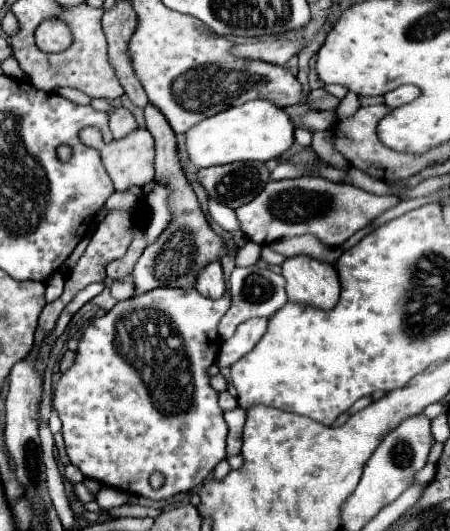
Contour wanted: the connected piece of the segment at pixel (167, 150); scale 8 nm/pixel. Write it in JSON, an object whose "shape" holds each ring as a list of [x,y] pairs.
{"shape":[[[147,105],[145,125],[155,139],[155,181],[161,181],[161,179],[167,181],[165,187],[171,191],[167,205],[169,205],[173,219],[171,219],[169,227],[159,235],[159,239],[153,245],[149,245],[143,251],[143,255],[139,257],[139,261],[133,269],[135,295],[143,295],[143,293],[163,287],[163,285],[179,287],[179,289],[193,287],[199,271],[205,265],[209,265],[211,261],[219,261],[223,255],[229,255],[225,241],[209,227],[205,213],[201,211],[201,205],[197,201],[197,195],[193,193],[191,185],[187,183],[187,179],[183,175],[183,169],[177,159],[177,151],[175,151],[175,133],[171,131],[169,123],[159,113],[159,109]]]}

